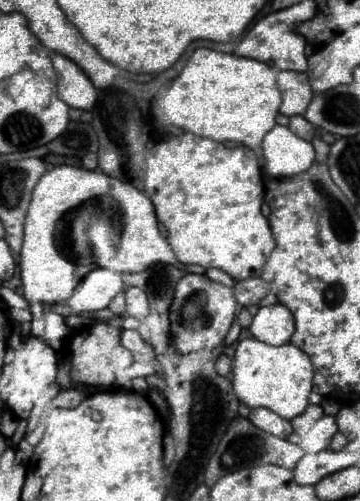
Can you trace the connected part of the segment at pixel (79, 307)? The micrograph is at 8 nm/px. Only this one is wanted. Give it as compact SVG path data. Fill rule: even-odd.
M97 268L89 272L75 288L73 296L67 300L75 314L95 312L109 306L109 302L125 290L123 276L113 270Z

